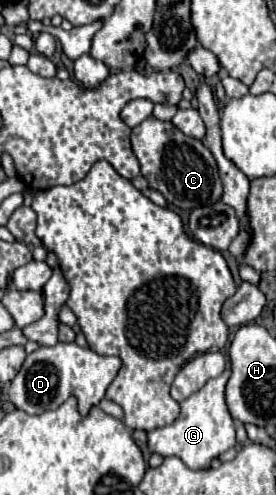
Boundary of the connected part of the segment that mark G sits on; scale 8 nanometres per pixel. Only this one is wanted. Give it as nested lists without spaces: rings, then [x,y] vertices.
[[[231,368],[213,380],[209,380],[201,390],[191,394],[181,402],[179,418],[163,428],[147,432],[147,448],[149,452],[157,452],[161,456],[177,456],[191,470],[205,470],[219,454],[235,446],[235,422],[225,404],[225,384],[231,376]]]

